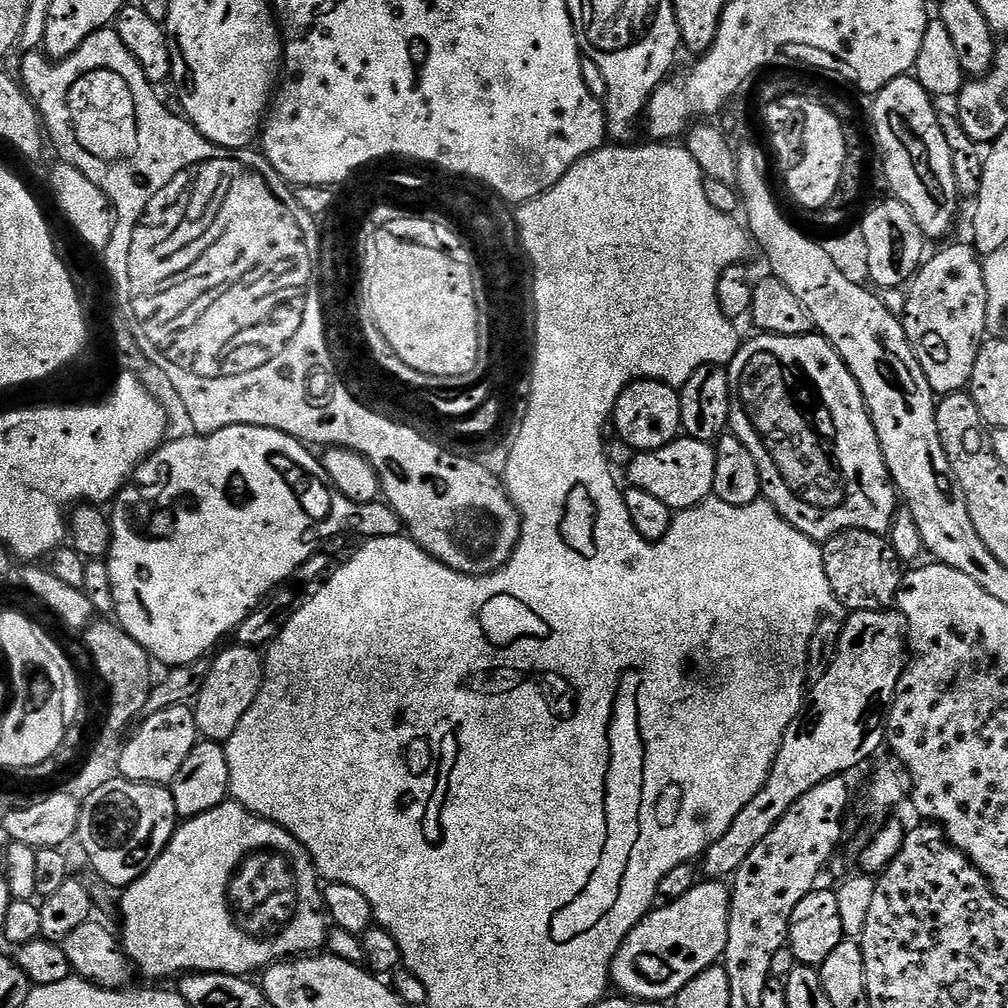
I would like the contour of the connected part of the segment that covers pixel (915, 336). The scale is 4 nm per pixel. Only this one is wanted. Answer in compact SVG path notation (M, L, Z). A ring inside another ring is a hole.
M971 243L952 244L931 256L932 253L921 263L910 281L908 301L904 304L904 312L902 311L902 323L906 338L926 374L926 382L930 382L933 393L941 397L965 391L972 383L974 362L988 332L986 278L981 257Z

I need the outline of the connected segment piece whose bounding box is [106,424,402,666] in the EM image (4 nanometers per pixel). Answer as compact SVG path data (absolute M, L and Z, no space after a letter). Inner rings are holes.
M226 426L217 432L211 432L208 436L199 434L187 434L180 436L177 440L169 439L160 445L148 459L137 466L134 473L134 484L140 489L129 487L126 497L132 504L148 504L152 500L152 540L147 540L138 529L132 525L128 516L111 517L112 523L112 545L106 557L106 563L110 570L110 582L112 583L112 597L116 602L114 609L115 619L134 642L141 644L153 661L160 660L167 666L188 665L196 660L205 659L217 647L223 636L231 637L246 619L249 613L261 607L283 585L283 580L288 580L319 548L320 543L332 539L339 532L352 532L360 524L361 537L371 538L373 536L398 536L401 535L402 525L398 514L386 502L373 502L370 504L356 504L350 498L346 498L332 485L328 477L321 457L315 456L313 449L305 444L303 440L296 440L290 434L286 434L277 428L263 428L262 426ZM276 464L300 464L300 472L304 477L300 480L300 496L296 488L287 482L287 474Z

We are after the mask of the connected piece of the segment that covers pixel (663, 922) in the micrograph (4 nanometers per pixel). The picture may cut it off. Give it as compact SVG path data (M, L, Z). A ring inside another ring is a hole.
M705 879L678 902L653 907L622 942L612 960L611 983L633 1000L675 1001L677 994L702 970L713 967L723 957L728 941L727 883Z

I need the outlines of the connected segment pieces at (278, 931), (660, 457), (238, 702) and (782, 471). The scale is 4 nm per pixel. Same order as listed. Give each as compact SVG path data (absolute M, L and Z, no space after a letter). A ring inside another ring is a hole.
M229 798L223 804L214 806L214 810L206 814L198 814L194 818L183 821L172 835L172 841L168 843L164 853L154 862L154 866L150 866L150 870L146 870L142 878L138 878L128 888L123 889L120 916L124 919L124 940L122 936L124 953L132 961L135 971L139 975L141 972L148 982L164 982L167 976L176 978L183 973L191 972L225 972L228 975L247 977L249 974L254 974L252 972L259 973L278 960L319 953L325 947L330 927L328 913L324 906L324 894L319 882L316 867L306 846L298 842L294 833L286 831L282 826L266 818L256 816Z
M677 438L653 452L637 452L634 462L630 462L626 470L627 483L654 495L673 510L692 508L713 495L715 457L716 450L712 444Z
M233 647L215 653L216 660L211 661L200 695L194 700L196 730L205 740L227 742L264 685L264 656L255 647Z
M756 334L753 340L745 339L736 351L732 363L727 365L730 378L730 432L737 436L754 454L754 462L758 462L758 474L760 475L760 490L763 499L776 509L776 513L787 524L794 525L802 534L806 534L811 540L823 542L830 537L838 535L846 530L866 530L867 532L887 533L891 529L892 521L896 519L898 511L898 493L896 485L892 482L892 475L882 454L882 446L878 442L878 434L874 430L872 415L864 404L864 395L860 393L858 382L850 374L850 370L842 362L839 354L832 349L832 345L819 334L807 336L769 336Z

